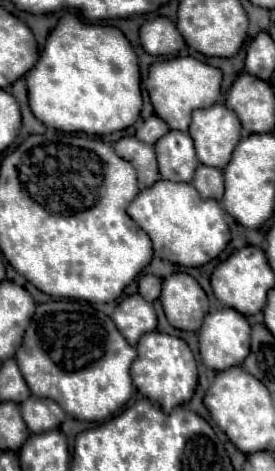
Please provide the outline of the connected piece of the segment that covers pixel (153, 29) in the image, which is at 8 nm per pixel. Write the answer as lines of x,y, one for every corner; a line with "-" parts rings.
162,16
142,24
140,42
142,42
142,48
150,56
172,56
186,48
180,32
176,42
176,26
168,18
162,18

